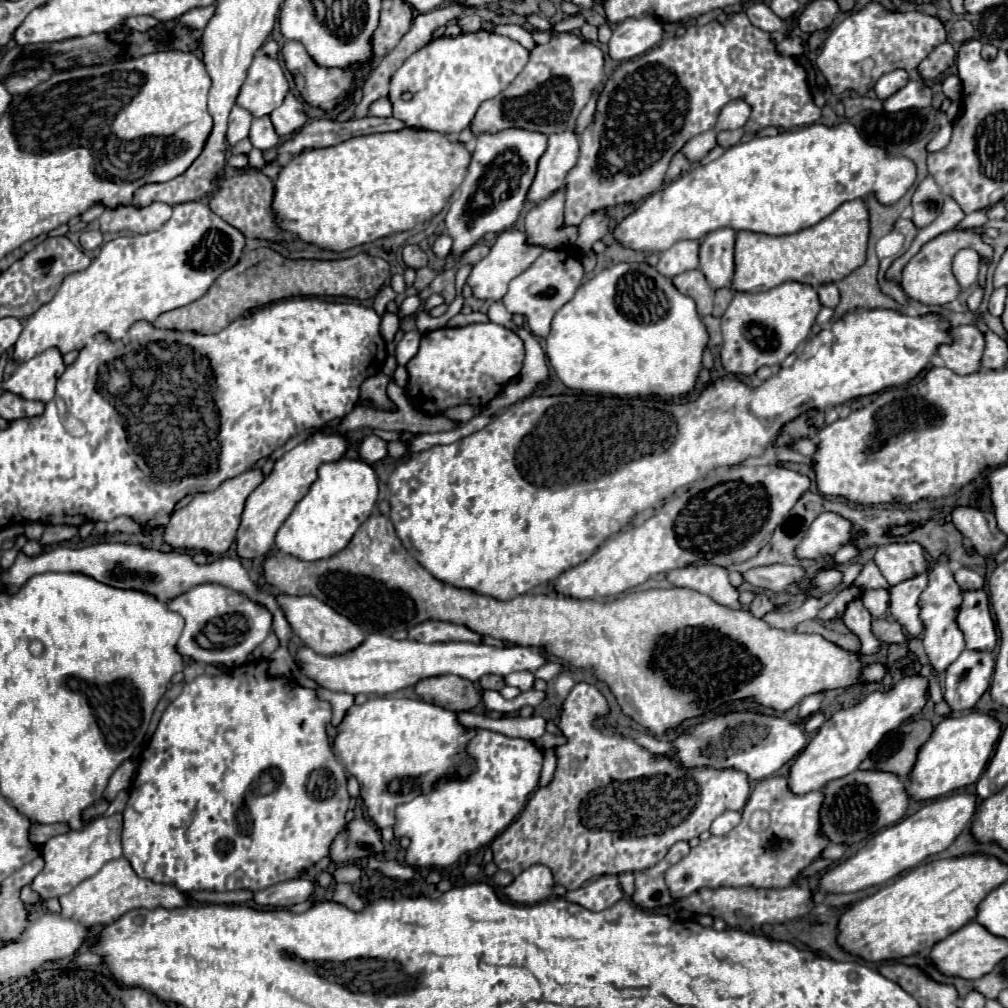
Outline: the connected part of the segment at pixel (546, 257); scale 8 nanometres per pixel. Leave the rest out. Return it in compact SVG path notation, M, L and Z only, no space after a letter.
M560 250L560 252L542 252L536 258L536 262L526 272L522 272L520 276L516 276L510 282L508 292L502 298L502 304L506 306L506 310L510 314L524 316L526 322L528 322L528 330L534 336L546 338L548 332L550 332L552 316L568 300L572 300L572 292L576 292L576 288L580 286L582 276L584 276L584 270L582 270L580 258L578 258L578 254L574 250L570 250L570 252L566 252L566 250Z

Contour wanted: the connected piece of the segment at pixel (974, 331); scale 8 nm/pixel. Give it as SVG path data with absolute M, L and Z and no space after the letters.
M976 326L950 328L952 344L940 344L938 356L956 374L972 374L980 370L980 356L984 352L984 336Z

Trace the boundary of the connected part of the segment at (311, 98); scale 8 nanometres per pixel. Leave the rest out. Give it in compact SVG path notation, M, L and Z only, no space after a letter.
M288 40L284 42L282 46L282 56L284 56L284 64L286 68L292 72L294 76L294 84L296 84L296 76L298 76L298 92L302 96L304 102L308 102L310 106L316 106L316 108L322 108L322 110L332 110L336 108L336 104L340 100L344 100L344 96L350 92L352 88L352 78L354 78L354 72L356 70L338 70L338 68L320 68L310 56L308 52L304 52L304 46L300 42L294 42L294 40Z

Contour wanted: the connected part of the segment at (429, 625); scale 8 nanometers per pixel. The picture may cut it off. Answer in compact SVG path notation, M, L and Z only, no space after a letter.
M426 620L418 626L414 626L408 632L410 640L420 640L420 642L474 642L482 644L482 636L472 632L466 626L458 626L452 622L434 622Z

